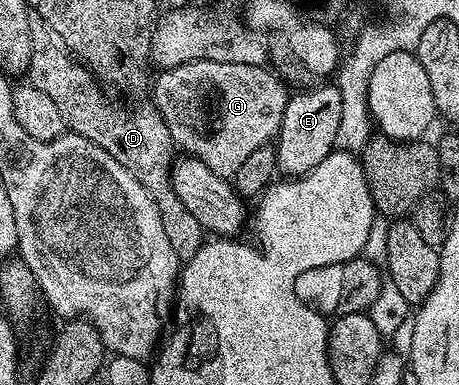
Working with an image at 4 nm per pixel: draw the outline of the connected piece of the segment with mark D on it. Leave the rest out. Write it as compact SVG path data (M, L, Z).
M36 29L34 35L30 85L41 88L45 96L53 99L53 104L57 104L63 117L63 125L70 133L85 136L90 142L105 148L113 160L137 176L141 188L153 196L153 204L157 204L157 212L161 212L161 225L165 228L165 237L169 239L175 255L181 260L193 257L205 241L205 231L201 224L197 224L197 220L193 220L189 208L181 204L177 192L173 192L171 187L169 167L176 157L177 147L169 136L169 128L161 112L154 104L147 104L137 107L132 114L118 114L99 91L100 83L86 66L73 60L72 55L46 29Z

